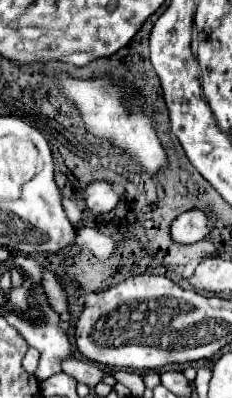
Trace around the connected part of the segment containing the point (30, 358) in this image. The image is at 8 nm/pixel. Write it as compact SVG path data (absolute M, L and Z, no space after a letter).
M27 349L27 353L25 353L25 357L23 357L23 367L25 367L25 371L27 373L35 373L35 369L37 369L37 361L39 359L39 353L35 351L35 349Z

